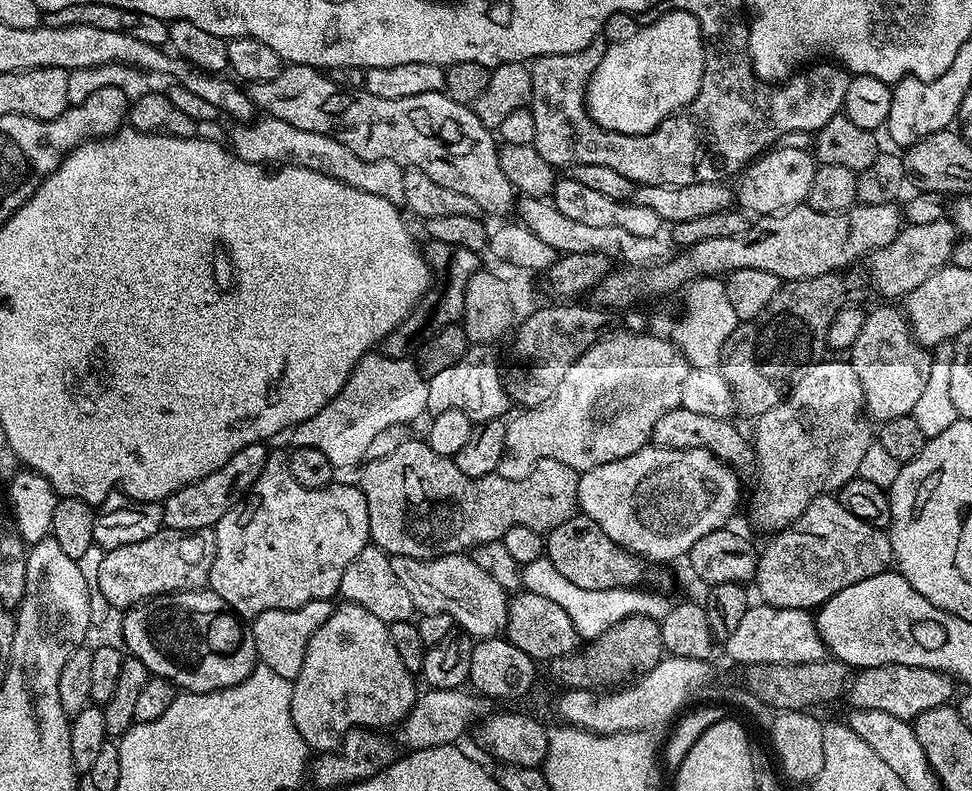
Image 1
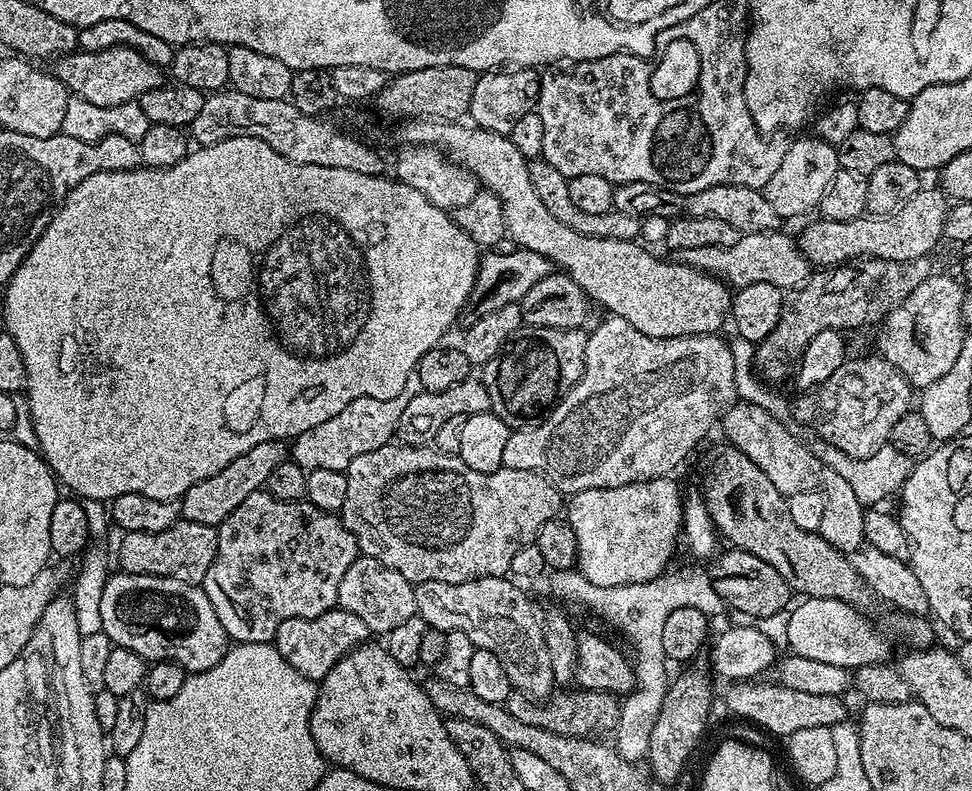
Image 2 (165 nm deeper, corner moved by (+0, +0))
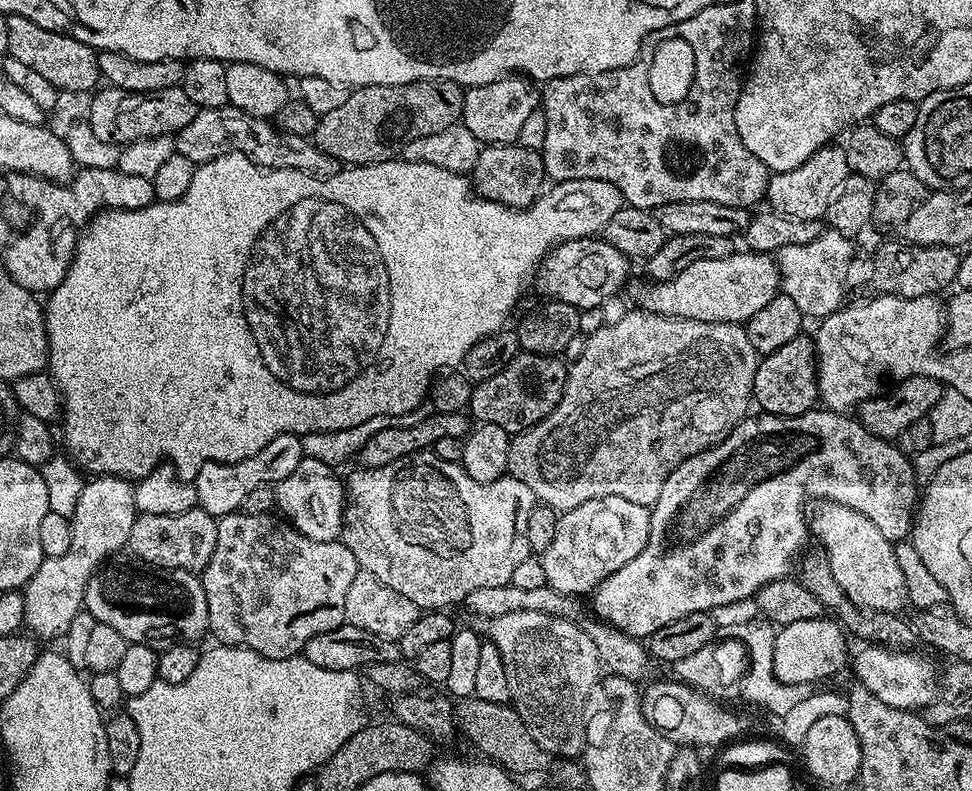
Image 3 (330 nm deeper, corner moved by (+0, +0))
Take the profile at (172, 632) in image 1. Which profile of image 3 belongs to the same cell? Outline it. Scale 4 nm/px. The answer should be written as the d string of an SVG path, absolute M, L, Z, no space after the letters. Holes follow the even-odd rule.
M112 558L100 565L95 572L92 573L90 582L86 586L86 594L84 595L84 608L96 619L98 624L106 626L114 626L114 630L118 630L118 634L122 634L122 638L126 638L129 644L143 644L148 636L156 636L160 632L160 628L173 628L177 632L179 639L184 642L199 641L200 635L208 632L208 611L206 610L206 594L204 587L200 584L200 577L197 573L188 572L185 568L154 568L145 566L143 562L135 558L127 558L128 560L120 560L121 558Z

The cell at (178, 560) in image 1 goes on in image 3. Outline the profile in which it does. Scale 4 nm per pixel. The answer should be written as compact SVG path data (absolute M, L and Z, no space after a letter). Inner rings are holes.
M199 506L186 510L186 514L137 515L130 530L126 548L135 559L154 568L185 568L188 572L201 573L214 546L218 542L217 517L206 514Z

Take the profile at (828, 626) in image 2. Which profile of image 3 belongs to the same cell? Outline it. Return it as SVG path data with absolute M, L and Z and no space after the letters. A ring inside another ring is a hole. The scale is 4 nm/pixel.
M821 618L819 620L803 620L802 622L790 622L783 625L776 633L774 642L774 674L783 684L810 684L819 685L819 680L827 676L836 676L844 668L844 663L849 663L848 640L845 629L835 619Z

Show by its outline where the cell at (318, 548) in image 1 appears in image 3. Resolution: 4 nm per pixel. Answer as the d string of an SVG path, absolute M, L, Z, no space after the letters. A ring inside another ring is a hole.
M243 510L231 512L219 517L216 521L218 542L214 546L214 554L210 554L210 562L206 562L204 571L199 573L200 584L206 594L206 610L208 611L208 632L216 635L221 645L234 648L249 648L271 660L288 660L291 656L299 656L304 651L306 642L318 634L326 634L345 624L346 594L350 591L350 582L354 582L358 565L354 554L339 539L330 542L314 542L314 538L306 538L291 524L272 514L246 514Z

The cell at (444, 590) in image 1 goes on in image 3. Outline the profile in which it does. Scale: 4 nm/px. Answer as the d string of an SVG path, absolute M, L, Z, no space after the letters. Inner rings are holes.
M511 611L510 614L495 616L487 621L487 639L502 657L510 702L516 708L522 721L529 728L529 734L542 750L552 758L557 756L579 757L584 751L586 715L584 703L592 687L600 680L602 665L594 642L575 619L548 615L540 611Z

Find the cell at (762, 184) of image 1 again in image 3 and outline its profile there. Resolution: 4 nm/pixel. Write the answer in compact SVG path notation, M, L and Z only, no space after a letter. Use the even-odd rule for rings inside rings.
M833 142L824 144L802 162L802 166L794 166L794 170L774 172L768 177L766 204L769 209L786 218L799 220L823 221L826 206L830 206L830 197L834 189L849 176L848 163L843 147Z

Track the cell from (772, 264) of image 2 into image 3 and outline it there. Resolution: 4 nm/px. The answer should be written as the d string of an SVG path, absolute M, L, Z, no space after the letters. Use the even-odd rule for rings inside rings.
M831 230L821 231L814 242L786 246L775 253L780 268L780 286L783 295L794 298L798 310L805 318L823 318L837 312L845 303L844 291L848 288L848 271L852 268L852 255L856 248L853 237Z

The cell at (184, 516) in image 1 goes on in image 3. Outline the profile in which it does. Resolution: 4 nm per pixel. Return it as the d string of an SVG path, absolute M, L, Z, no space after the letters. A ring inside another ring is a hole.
M294 432L278 434L258 454L254 454L245 460L239 460L233 464L223 464L222 462L206 462L202 470L198 470L195 478L196 503L206 514L217 518L238 512L242 509L242 501L246 499L246 494L251 494L256 487L263 484L275 486L282 478L286 478L298 466L298 462L304 460L303 442L301 437Z

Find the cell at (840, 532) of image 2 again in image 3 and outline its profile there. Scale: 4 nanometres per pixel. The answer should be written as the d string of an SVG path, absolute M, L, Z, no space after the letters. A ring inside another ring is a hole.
M820 500L818 506L820 509L816 517L811 517L810 528L815 535L816 532L820 535L824 552L828 555L826 563L830 574L834 574L834 582L842 586L846 598L869 612L899 613L908 600L908 591L888 534L878 530L866 514L858 514L858 510L850 506L836 504L833 500Z

